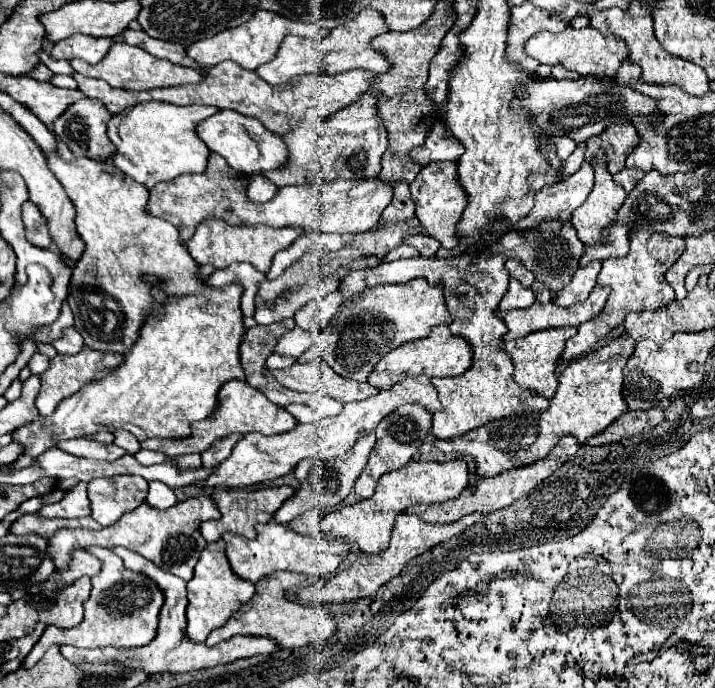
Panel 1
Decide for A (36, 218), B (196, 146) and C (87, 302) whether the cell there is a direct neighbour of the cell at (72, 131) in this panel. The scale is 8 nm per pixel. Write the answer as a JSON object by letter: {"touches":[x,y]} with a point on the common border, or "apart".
{"A":"apart","B":{"touches":[110,138]},"C":{"touches":[81,155]}}

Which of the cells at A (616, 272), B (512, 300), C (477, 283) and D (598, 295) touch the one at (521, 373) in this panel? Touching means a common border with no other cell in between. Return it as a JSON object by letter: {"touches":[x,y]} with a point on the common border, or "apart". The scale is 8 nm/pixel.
{"A":{"touches":[564,348]},"B":"apart","C":{"touches":[515,381]},"D":{"touches":[541,329]}}

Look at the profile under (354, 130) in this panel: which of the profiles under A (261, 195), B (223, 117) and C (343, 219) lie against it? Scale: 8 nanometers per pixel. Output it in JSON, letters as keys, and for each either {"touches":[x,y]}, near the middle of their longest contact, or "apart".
{"A":{"touches":[270,180]},"B":{"touches":[285,161]},"C":{"touches":[329,181]}}

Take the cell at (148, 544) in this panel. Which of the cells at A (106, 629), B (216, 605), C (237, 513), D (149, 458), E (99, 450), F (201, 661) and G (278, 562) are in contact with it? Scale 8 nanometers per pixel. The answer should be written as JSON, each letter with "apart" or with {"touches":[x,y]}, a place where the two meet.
{"A":{"touches":[100,547]},"B":{"touches":[196,563]},"C":{"touches":[209,519]},"D":"apart","E":"apart","F":{"touches":[150,561]},"G":"apart"}

